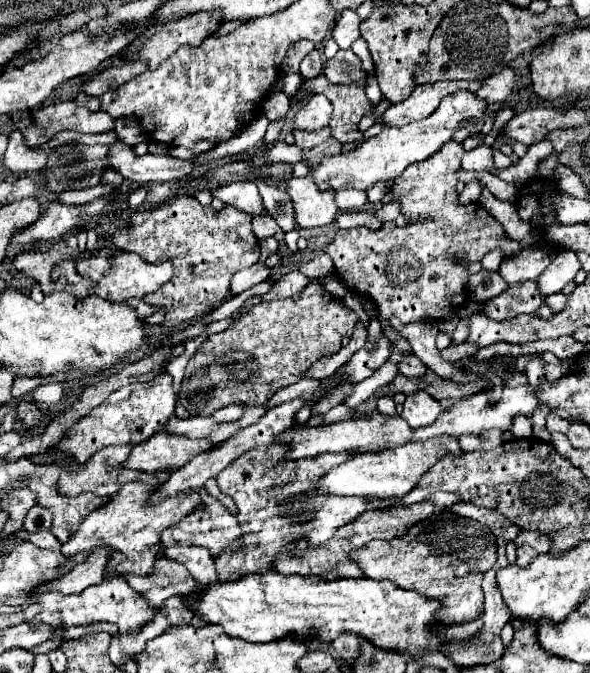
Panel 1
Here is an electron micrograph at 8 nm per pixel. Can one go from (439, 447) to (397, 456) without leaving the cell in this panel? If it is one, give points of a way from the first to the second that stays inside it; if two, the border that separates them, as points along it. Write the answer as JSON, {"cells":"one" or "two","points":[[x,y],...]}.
{"cells":"one","points":[[416,455]]}

